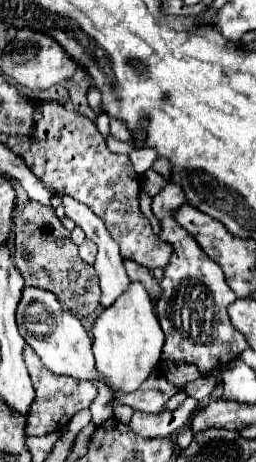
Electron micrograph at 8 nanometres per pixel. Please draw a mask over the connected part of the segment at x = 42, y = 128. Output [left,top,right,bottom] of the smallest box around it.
[21,101,171,269]

